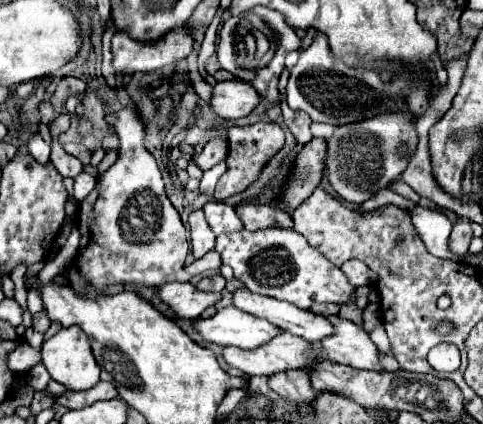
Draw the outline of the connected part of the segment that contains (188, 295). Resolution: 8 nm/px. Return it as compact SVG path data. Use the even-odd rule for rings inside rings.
M167 283L157 287L161 299L183 319L197 319L207 307L221 301L221 293L203 293L191 283Z

